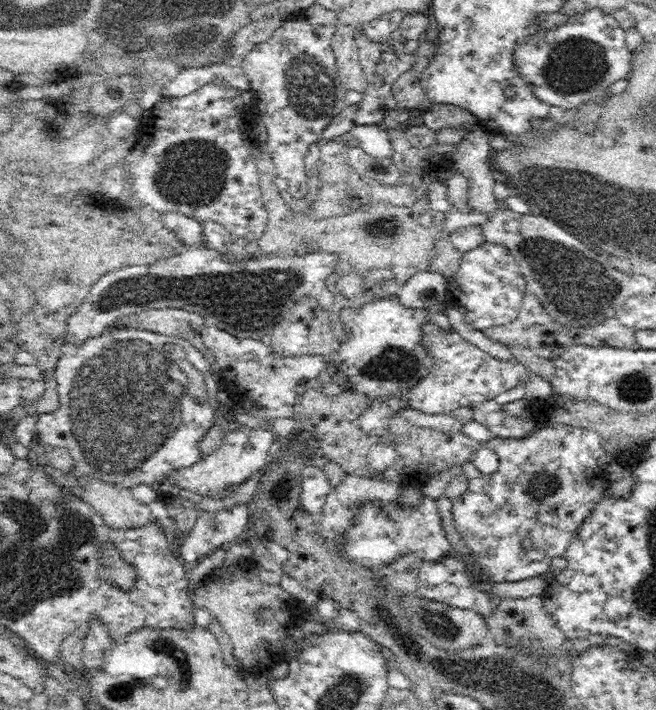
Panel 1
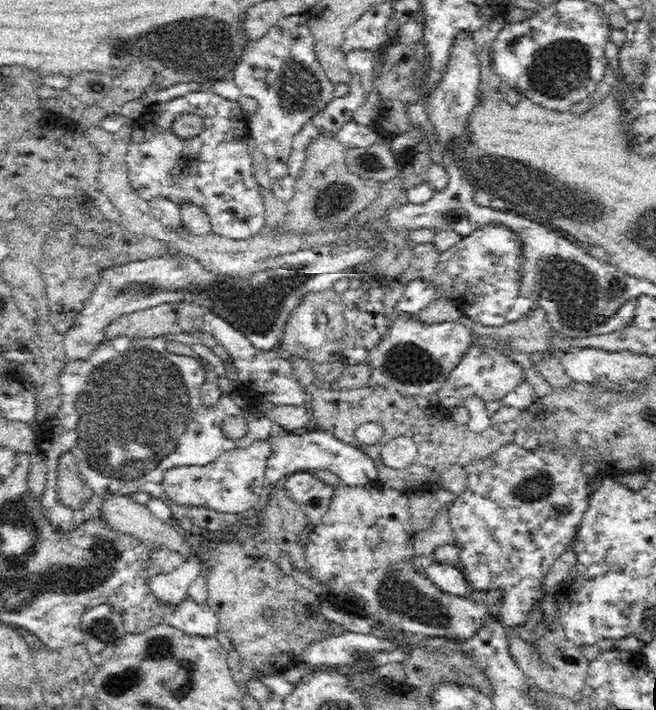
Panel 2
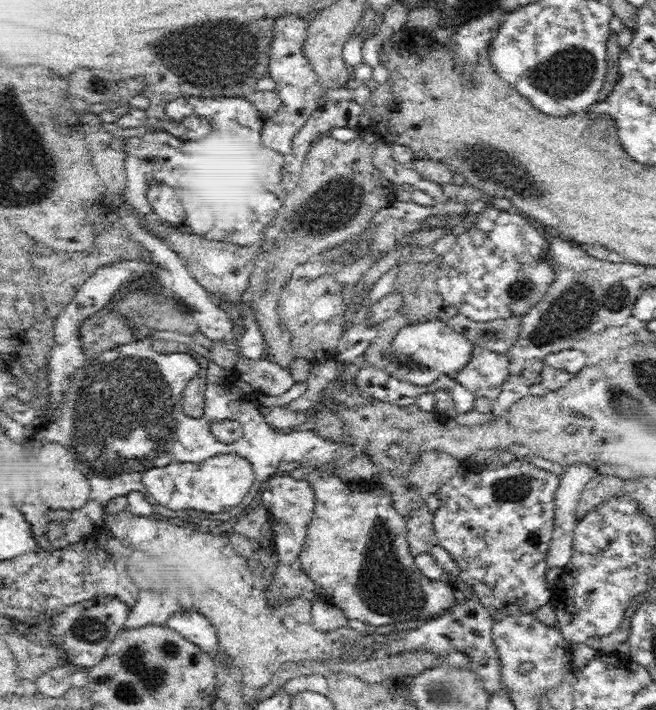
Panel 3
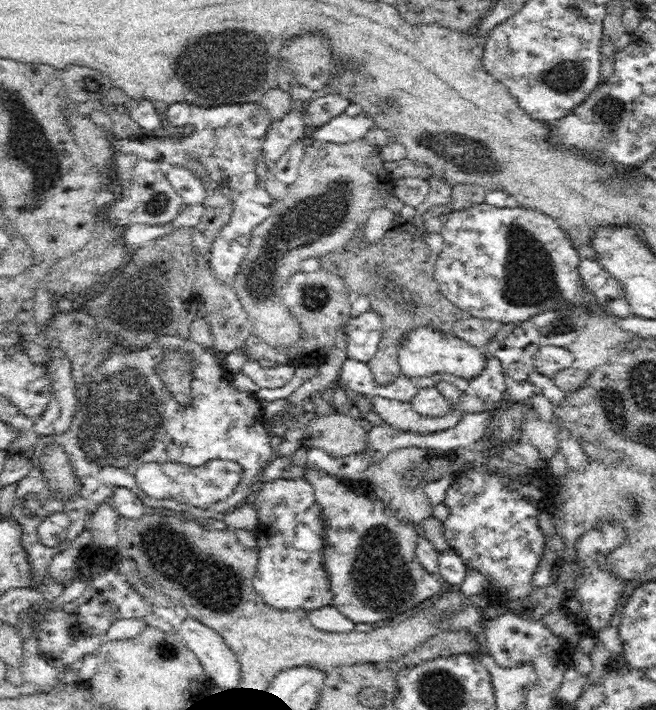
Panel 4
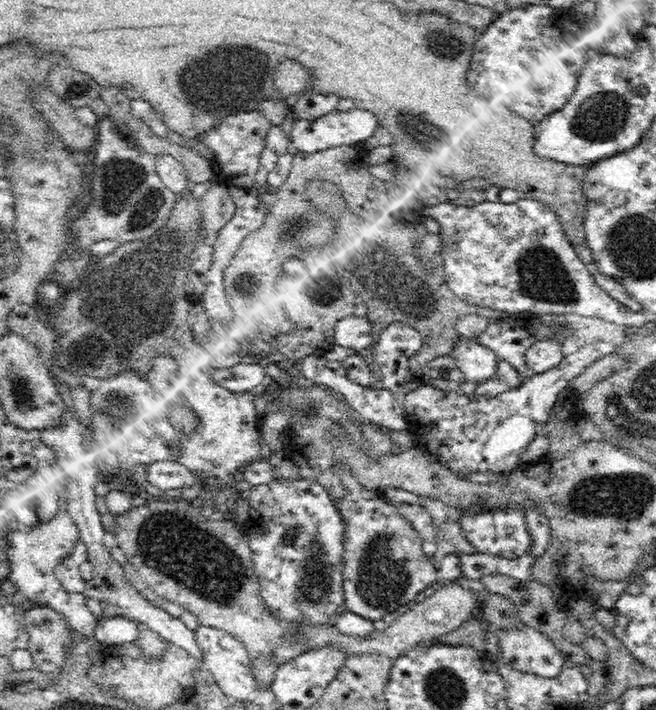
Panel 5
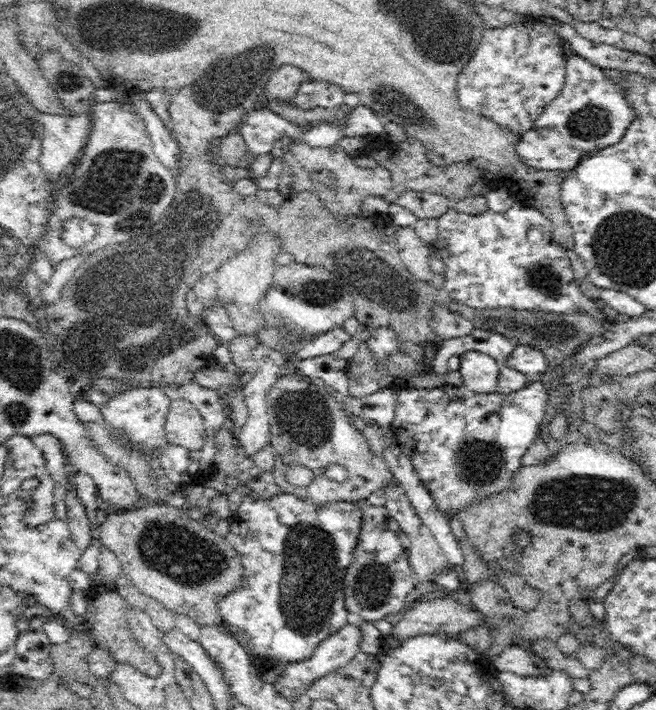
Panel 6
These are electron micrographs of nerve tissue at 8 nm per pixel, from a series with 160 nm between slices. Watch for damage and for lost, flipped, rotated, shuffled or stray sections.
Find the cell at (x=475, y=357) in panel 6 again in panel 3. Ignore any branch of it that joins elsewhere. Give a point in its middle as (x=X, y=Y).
(x=422, y=353)

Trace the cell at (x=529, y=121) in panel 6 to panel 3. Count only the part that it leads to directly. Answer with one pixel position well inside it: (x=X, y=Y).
(x=554, y=51)

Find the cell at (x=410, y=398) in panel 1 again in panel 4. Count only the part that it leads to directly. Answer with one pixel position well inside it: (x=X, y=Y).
(x=491, y=385)

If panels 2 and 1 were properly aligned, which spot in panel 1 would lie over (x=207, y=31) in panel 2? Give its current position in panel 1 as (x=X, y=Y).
(x=216, y=33)

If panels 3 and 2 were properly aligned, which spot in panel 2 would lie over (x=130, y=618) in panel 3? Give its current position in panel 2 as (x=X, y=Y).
(x=139, y=620)

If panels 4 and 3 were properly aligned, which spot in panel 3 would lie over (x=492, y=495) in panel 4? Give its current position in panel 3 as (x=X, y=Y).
(x=492, y=495)

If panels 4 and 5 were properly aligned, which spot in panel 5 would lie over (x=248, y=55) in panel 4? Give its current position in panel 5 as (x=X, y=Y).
(x=244, y=59)

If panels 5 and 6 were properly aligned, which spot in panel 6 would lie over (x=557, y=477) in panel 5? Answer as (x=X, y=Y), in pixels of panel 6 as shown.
(x=553, y=481)

